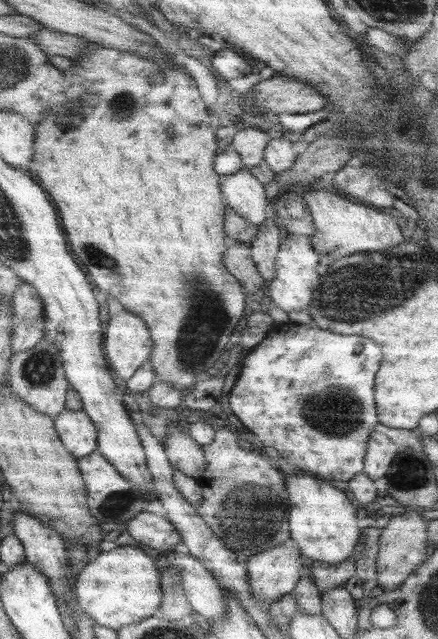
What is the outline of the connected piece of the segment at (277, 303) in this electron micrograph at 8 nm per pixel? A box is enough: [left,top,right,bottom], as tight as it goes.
[267,238,319,312]

